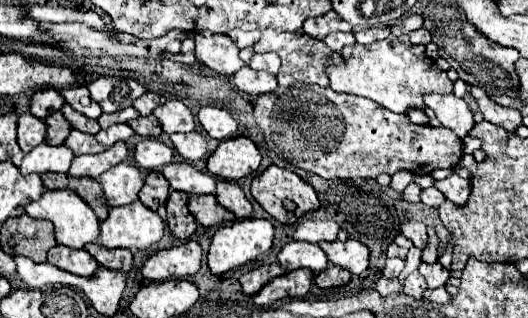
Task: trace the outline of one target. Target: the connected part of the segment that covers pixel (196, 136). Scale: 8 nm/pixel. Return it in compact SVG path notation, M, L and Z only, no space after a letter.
M199 132L191 134L171 134L171 142L175 150L183 156L187 162L195 162L207 154L207 140Z

